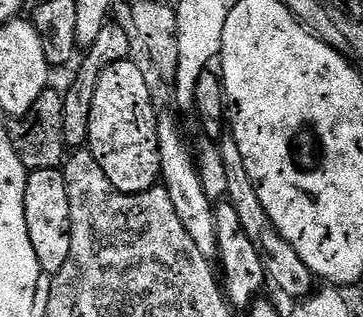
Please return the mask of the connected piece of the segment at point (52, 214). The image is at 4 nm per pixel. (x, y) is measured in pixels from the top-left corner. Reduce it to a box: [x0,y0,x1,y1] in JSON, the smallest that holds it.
[26,167,70,276]

